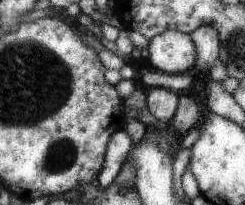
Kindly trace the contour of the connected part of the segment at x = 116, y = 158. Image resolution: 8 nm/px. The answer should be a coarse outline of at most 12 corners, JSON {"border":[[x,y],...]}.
{"border":[[124,129],[112,133],[108,157],[97,177],[101,188],[113,182],[132,141]]}

